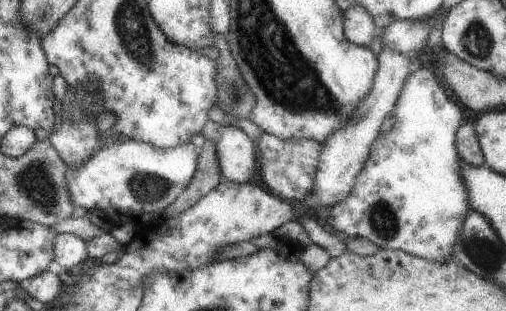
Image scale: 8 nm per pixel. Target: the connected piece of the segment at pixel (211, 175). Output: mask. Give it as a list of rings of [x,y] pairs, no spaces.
[[[206,139],[204,145],[198,150],[198,166],[194,177],[174,203],[163,211],[162,217],[176,217],[178,213],[186,211],[188,207],[195,205],[202,197],[213,191],[214,187],[222,181],[220,171],[218,155],[216,155],[216,141]]]

